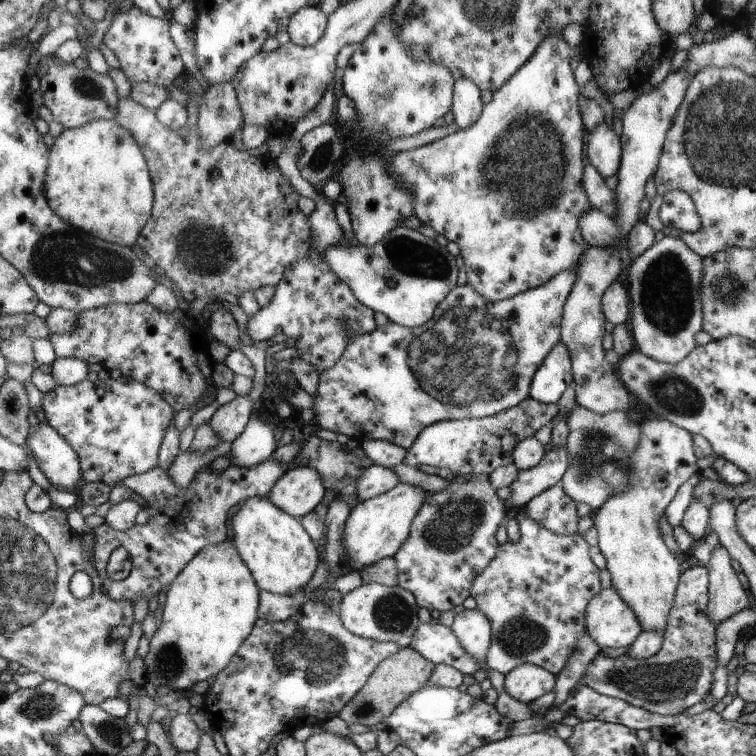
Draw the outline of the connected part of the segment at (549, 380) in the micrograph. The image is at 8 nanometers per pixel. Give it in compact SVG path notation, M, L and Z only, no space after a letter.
M561 340L556 344L531 382L530 398L542 404L558 404L564 391L574 381L570 350Z

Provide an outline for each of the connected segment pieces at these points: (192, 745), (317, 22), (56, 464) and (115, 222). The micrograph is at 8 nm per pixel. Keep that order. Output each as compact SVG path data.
M173 714L170 725L170 741L179 752L195 752L200 743L201 729L190 714Z
M318 6L300 8L300 11L291 17L287 27L291 42L304 47L319 43L327 31L329 20L330 16Z
M49 423L32 427L26 440L48 481L57 489L75 490L83 478L83 464L71 442Z
M115 118L64 129L51 147L46 188L48 201L60 217L96 238L121 246L133 247L138 242L154 210L154 178L147 156L134 134Z

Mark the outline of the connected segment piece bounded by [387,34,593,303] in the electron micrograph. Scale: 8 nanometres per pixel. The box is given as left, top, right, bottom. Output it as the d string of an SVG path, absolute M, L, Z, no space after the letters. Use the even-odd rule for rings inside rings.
M558 34L548 36L524 67L520 68L499 91L493 92L492 100L484 106L483 113L476 123L424 146L398 152L387 162L388 172L392 176L396 174L398 176L396 180L400 180L400 184L404 182L404 186L408 186L408 192L412 192L412 196L415 197L414 216L418 217L423 225L432 227L438 235L445 236L449 241L458 244L461 251L460 259L468 276L468 284L488 302L494 303L547 284L548 280L555 279L560 272L570 270L579 264L583 253L589 248L583 238L580 220L592 210L593 205L584 185L585 173L582 172L584 170L584 130L582 130L583 116L580 116L580 110L578 110L580 88L570 68L572 58L581 56L582 50L584 50L582 45L568 46L563 36Z

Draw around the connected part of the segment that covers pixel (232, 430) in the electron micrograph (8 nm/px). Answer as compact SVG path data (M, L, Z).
M240 394L214 412L214 416L209 421L210 426L216 434L220 434L223 442L233 442L246 428L254 408L255 403L250 398L250 394Z

